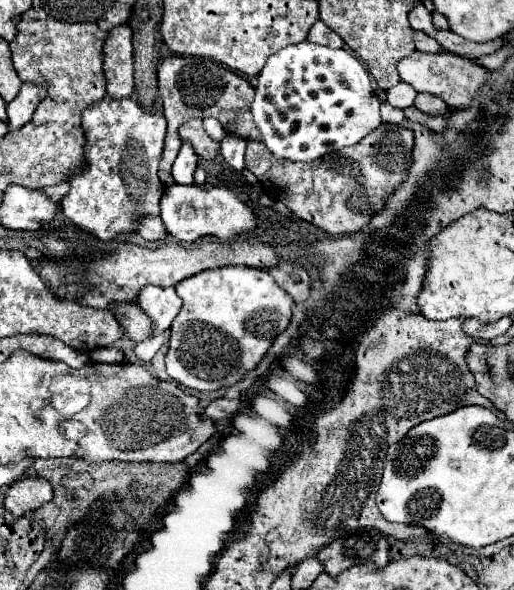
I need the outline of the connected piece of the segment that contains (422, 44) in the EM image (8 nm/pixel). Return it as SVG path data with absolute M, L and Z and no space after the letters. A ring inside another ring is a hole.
M415 31L415 45L423 53L439 53L439 51L443 51L441 45L433 37L429 37L425 33L419 33L419 31Z

